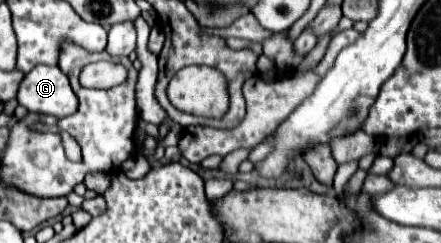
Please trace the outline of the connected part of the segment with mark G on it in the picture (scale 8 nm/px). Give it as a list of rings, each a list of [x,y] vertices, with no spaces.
[[[36,65],[26,73],[16,99],[28,111],[54,117],[66,117],[78,109],[78,99],[68,77],[58,67],[50,65]]]

